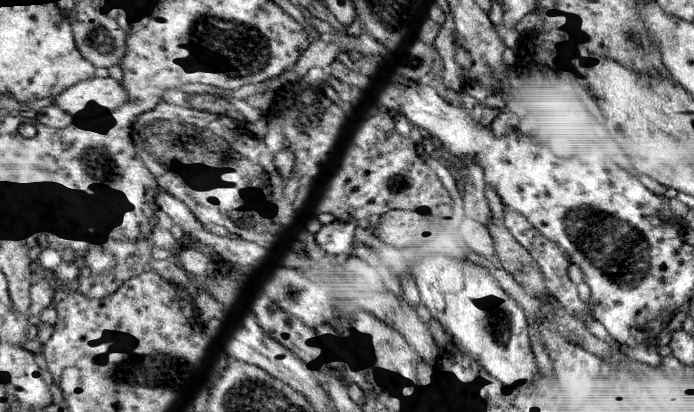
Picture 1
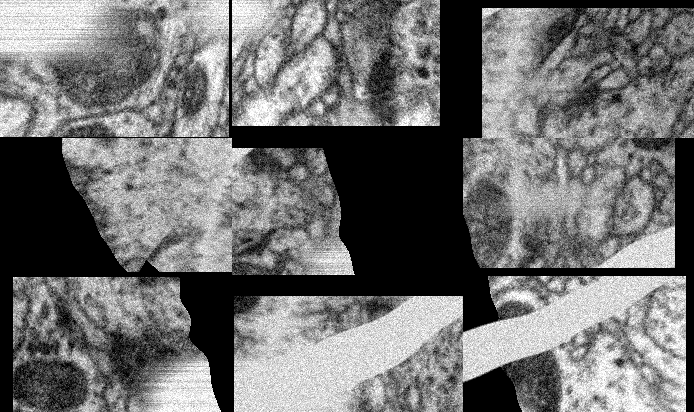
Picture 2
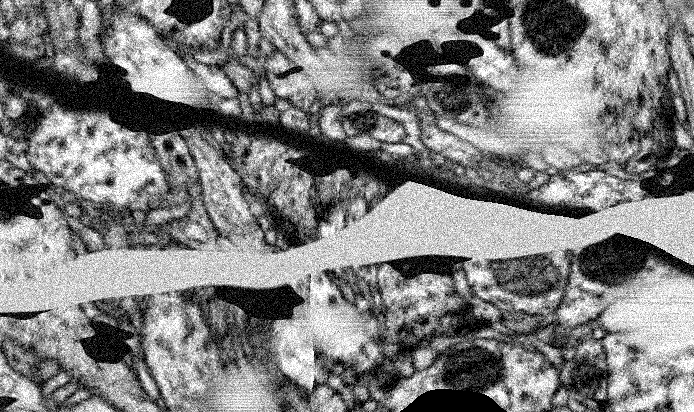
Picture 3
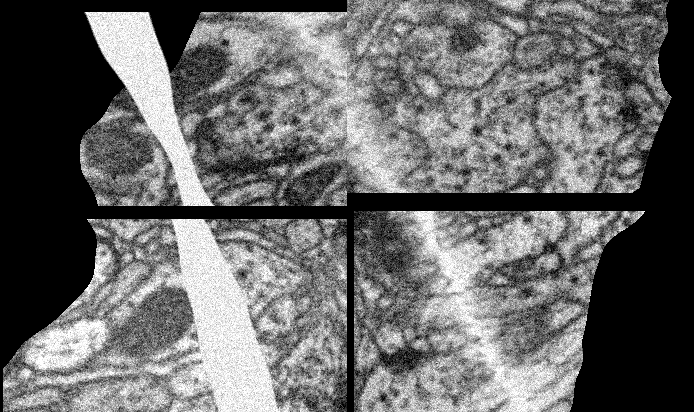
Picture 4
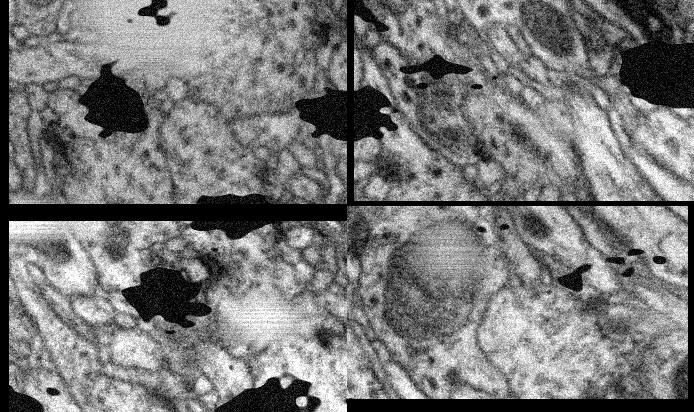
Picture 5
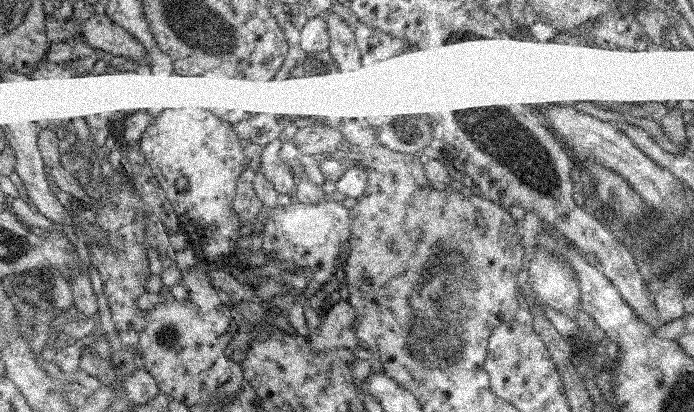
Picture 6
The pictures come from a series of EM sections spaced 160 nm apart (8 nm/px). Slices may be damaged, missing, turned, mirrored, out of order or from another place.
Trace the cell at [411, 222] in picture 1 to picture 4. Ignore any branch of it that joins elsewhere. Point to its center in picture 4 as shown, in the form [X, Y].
[304, 233]

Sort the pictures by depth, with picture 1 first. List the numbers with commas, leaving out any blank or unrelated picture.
1, 3, 4, 6, 5, 2

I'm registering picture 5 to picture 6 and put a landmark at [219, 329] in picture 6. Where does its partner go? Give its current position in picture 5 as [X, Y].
[241, 346]

